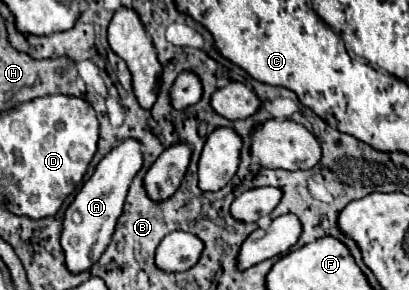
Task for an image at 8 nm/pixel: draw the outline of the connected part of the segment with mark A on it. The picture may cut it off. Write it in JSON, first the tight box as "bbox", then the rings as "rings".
{"bbox":[60,138,142,272],"rings":[[[126,138],[100,160],[94,174],[76,194],[74,202],[68,206],[64,214],[64,230],[60,238],[66,254],[66,266],[70,272],[88,270],[102,256],[114,232],[116,220],[122,212],[128,186],[140,168],[142,168],[142,144],[136,138]]]}

